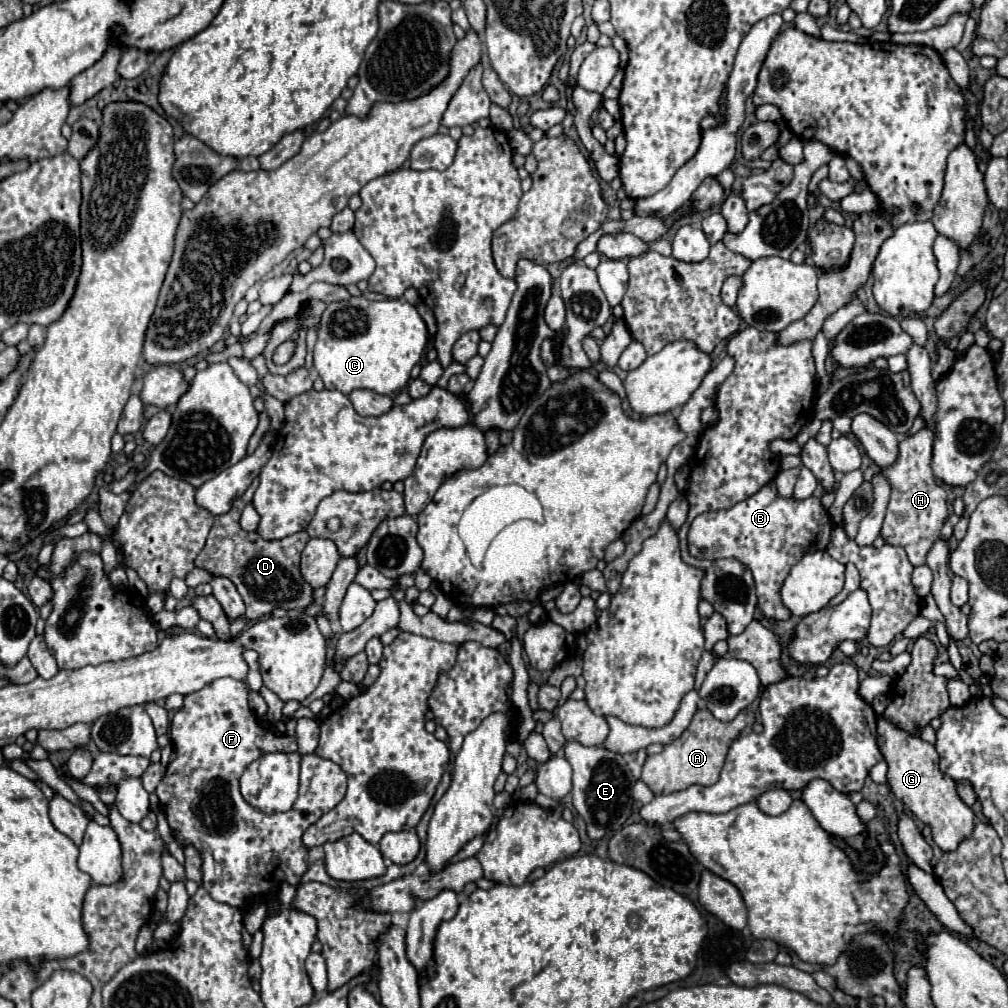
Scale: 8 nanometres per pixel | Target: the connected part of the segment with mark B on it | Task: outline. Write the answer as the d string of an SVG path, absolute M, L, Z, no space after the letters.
M769 483L731 509L697 515L689 527L687 543L689 553L697 559L719 559L719 553L725 553L725 557L735 557L747 565L755 577L759 609L765 617L783 621L791 617L779 599L783 579L805 551L821 551L827 547L831 527L831 519L817 497L811 495L801 501L785 499L779 497L775 485Z

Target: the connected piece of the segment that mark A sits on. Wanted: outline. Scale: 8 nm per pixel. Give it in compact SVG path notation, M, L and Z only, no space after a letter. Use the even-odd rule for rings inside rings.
M699 709L689 723L689 727L683 731L679 739L673 743L665 745L665 749L659 755L647 757L641 773L641 781L655 793L655 795L665 795L673 791L687 789L691 785L713 785L719 779L721 767L725 763L725 755L731 747L731 743L743 735L749 733L755 723L755 715L751 709L741 711L733 721L723 723L715 719L707 709Z

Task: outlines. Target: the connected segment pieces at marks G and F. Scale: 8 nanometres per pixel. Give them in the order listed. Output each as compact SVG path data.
M885 719L877 721L877 743L883 759L889 765L887 785L891 787L893 795L901 799L921 823L931 827L933 841L943 853L955 851L959 843L963 843L963 839L971 837L971 831L975 827L975 813L959 799L955 781L939 771L939 755L935 747L915 735L897 729Z
M231 677L217 679L203 689L189 693L185 697L185 705L173 715L169 737L175 747L175 759L167 765L165 779L157 785L157 797L163 807L165 819L179 835L179 843L191 843L201 855L201 885L207 893L221 903L227 903L237 909L245 909L255 901L267 901L273 893L279 891L283 881L291 885L299 885L301 875L307 871L307 849L301 841L305 829L315 823L323 813L331 811L345 795L347 775L337 763L329 759L321 759L317 755L303 755L303 771L299 785L299 799L289 813L267 815L249 803L239 793L239 777L249 763L259 759L265 753L295 751L295 737L275 733L271 727L259 723L255 713L247 705L249 685L245 681L235 681Z

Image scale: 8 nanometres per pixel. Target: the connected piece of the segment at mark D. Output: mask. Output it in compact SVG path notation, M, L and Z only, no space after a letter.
M255 487L247 489L229 509L225 515L217 515L215 523L209 531L207 543L203 551L197 555L195 565L201 569L207 569L211 575L227 577L235 583L239 595L245 601L247 607L247 619L257 621L263 615L269 615L273 609L305 609L313 605L313 587L303 579L299 571L299 559L301 551L309 541L307 531L293 533L279 541L265 541L257 533L249 533L241 529L239 517L243 507L253 499Z

